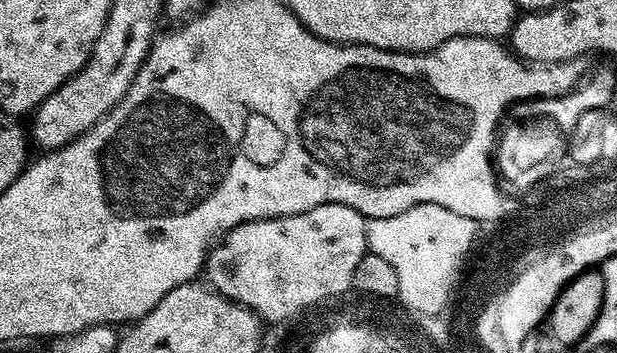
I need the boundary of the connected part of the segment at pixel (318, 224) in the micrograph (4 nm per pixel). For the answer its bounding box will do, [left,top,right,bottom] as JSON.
[205,202,368,324]

